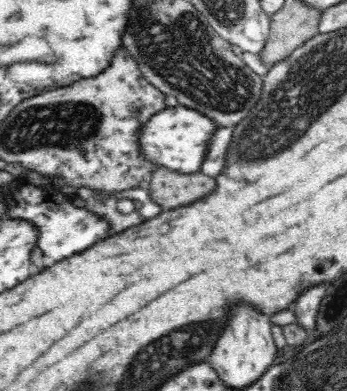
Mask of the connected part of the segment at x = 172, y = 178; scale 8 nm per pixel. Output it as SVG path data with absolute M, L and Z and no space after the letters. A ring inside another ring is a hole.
M157 167L149 176L150 197L164 209L194 203L214 191L214 179L202 173L174 173L171 169Z

